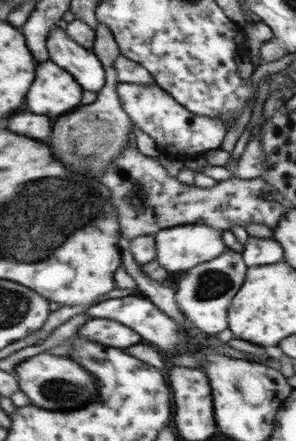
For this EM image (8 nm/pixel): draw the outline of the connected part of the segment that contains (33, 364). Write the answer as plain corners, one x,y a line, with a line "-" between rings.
40,353
24,360
17,367
19,385
21,391
29,395
29,400
36,406
53,411
75,411
88,406
89,403
97,401
101,395
101,385
95,381
93,373
81,367
77,360
69,358
69,355
53,355
51,353

